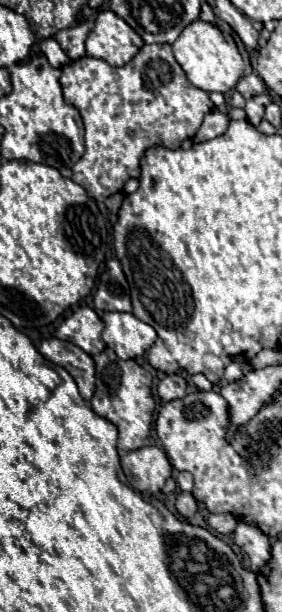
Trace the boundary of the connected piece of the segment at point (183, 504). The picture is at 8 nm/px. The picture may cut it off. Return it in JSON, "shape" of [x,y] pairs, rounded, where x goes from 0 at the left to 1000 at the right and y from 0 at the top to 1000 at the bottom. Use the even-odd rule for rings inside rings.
{"shape":[[[638,802],[638,806],[624,809],[624,832],[631,832],[631,838],[645,838],[652,845],[681,845],[681,842],[695,838],[695,832],[702,832],[688,809],[681,809],[681,806],[660,806],[660,802]]]}

